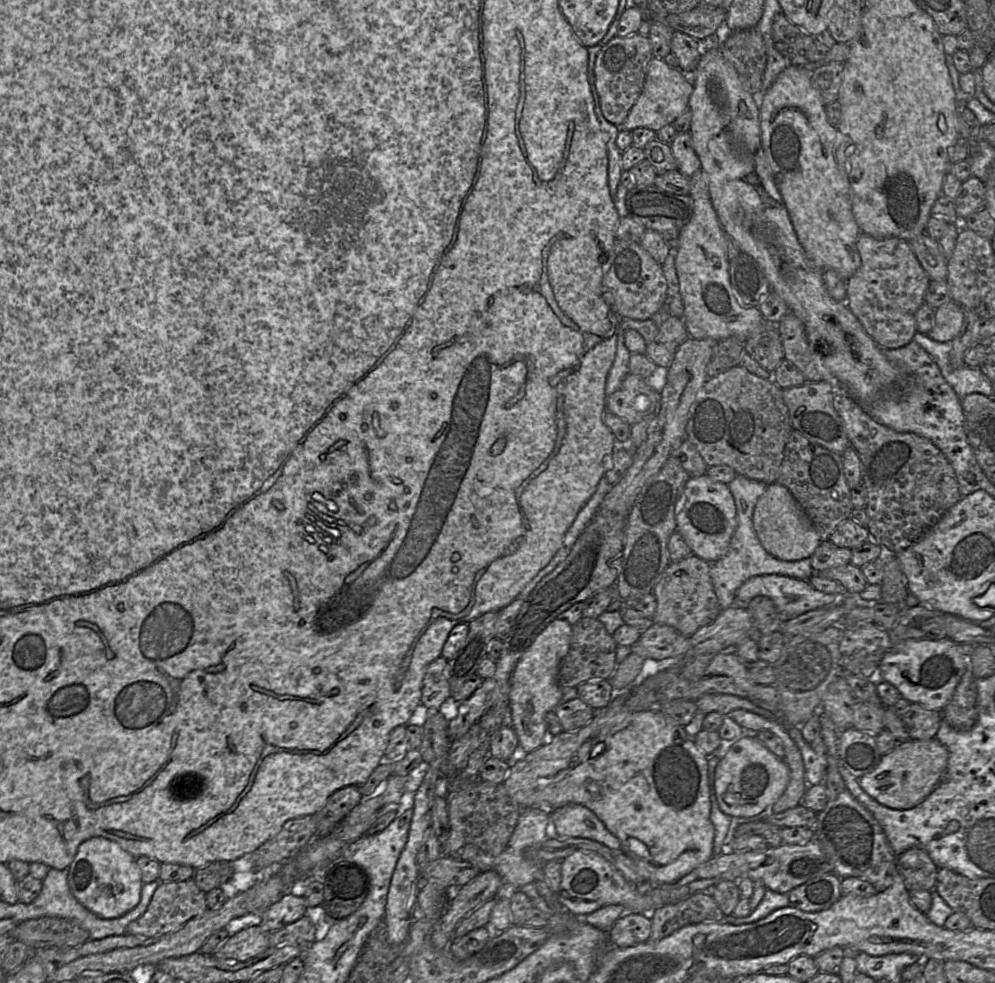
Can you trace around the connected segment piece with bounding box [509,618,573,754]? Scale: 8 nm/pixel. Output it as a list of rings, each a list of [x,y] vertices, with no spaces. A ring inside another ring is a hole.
[[[556,618],[550,622],[524,652],[511,675],[509,708],[513,729],[527,754],[544,745],[547,731],[545,715],[549,711],[555,712],[563,697],[563,690],[558,684],[558,670],[570,648],[572,627],[565,619]]]

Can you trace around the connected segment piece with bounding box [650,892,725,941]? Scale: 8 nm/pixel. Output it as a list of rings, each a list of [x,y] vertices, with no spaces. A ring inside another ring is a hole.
[[[698,892],[652,912],[650,940],[659,941],[691,924],[724,921],[725,915],[709,892]]]

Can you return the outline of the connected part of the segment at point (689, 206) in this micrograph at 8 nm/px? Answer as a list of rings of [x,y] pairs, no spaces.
[[[654,185],[636,186],[628,190],[626,206],[629,215],[646,229],[658,232],[670,248],[676,248],[681,229],[689,222],[693,212],[693,200],[689,195],[667,192]]]

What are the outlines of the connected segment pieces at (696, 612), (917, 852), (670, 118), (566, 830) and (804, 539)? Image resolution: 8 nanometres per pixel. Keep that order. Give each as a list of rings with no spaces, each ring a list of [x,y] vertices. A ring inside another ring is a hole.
[[[694,554],[670,563],[654,587],[653,594],[657,608],[652,622],[671,626],[686,637],[713,623],[722,611],[711,581],[710,563]]]
[[[912,847],[897,857],[897,869],[908,891],[935,890],[938,867],[921,848]]]
[[[653,57],[647,67],[642,92],[624,122],[618,125],[619,129],[632,131],[636,128],[648,128],[654,132],[659,131],[664,126],[672,124],[688,109],[692,90],[693,85],[687,82],[679,69],[670,67],[663,59]]]
[[[568,804],[554,809],[550,818],[560,837],[585,838],[603,844],[610,849],[620,849],[620,840],[588,808]]]
[[[777,482],[769,484],[760,496],[753,512],[753,525],[766,551],[785,561],[799,561],[812,557],[822,542],[803,508],[790,491]]]

